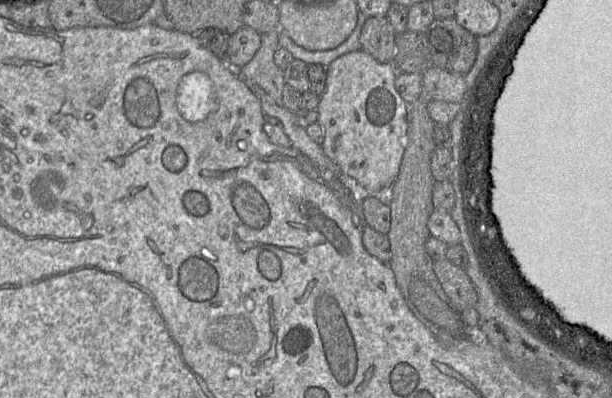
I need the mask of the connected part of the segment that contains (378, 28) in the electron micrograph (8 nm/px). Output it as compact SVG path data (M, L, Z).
M386 16L367 17L359 36L361 49L379 62L392 63L396 34Z

